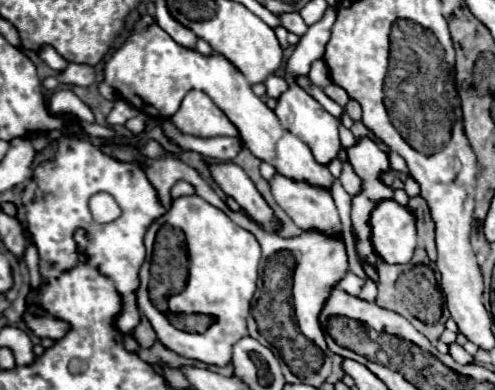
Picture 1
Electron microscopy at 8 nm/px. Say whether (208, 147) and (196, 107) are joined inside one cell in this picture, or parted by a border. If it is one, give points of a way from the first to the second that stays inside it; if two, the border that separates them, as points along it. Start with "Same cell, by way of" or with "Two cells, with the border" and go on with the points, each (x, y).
Two cells, with the border (170, 119), (173, 125), (185, 135), (205, 139), (224, 136), (239, 137)

